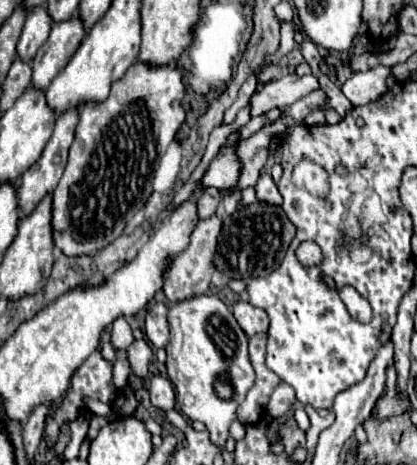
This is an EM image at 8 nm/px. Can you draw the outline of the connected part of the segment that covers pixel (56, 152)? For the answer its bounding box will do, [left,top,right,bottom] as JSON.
[16,109,78,217]

